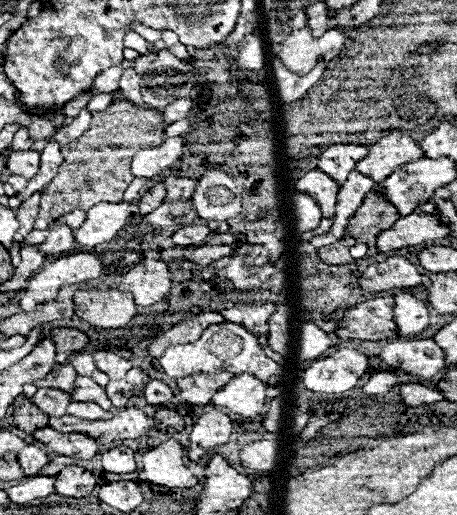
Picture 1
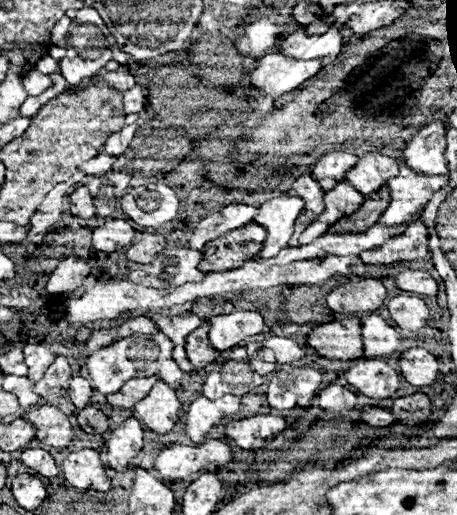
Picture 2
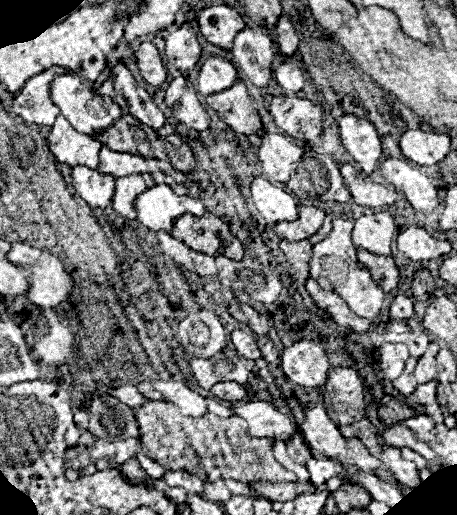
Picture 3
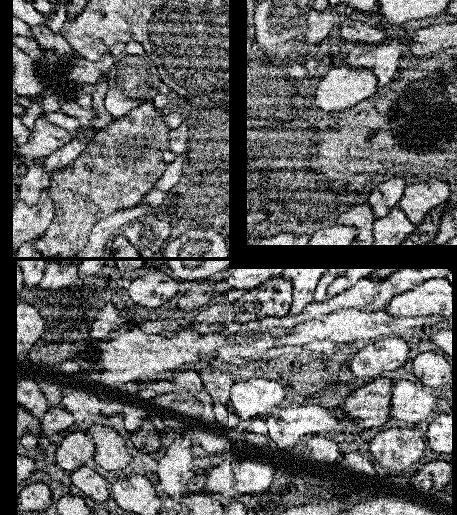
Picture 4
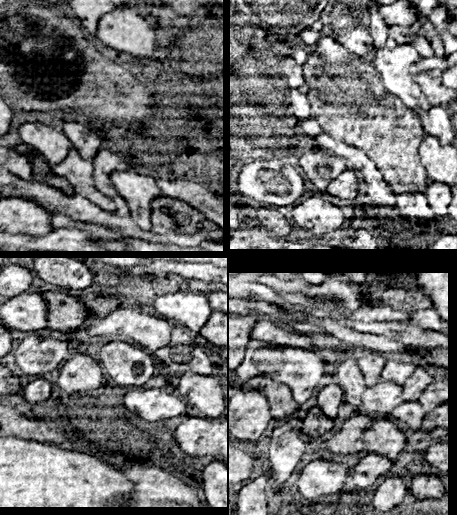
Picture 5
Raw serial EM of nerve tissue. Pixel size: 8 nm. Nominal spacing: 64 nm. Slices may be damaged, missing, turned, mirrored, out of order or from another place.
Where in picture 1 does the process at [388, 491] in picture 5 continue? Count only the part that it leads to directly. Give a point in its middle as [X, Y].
[125, 496]

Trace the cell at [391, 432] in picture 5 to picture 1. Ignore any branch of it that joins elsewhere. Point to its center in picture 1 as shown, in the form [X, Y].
[78, 445]

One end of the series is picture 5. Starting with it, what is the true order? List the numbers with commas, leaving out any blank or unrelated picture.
5, 4, 2, 3, 1

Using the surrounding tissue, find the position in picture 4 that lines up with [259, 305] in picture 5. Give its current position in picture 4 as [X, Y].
[198, 354]

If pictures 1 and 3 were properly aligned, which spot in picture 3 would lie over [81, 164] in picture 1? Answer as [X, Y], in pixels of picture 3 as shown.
[221, 461]

